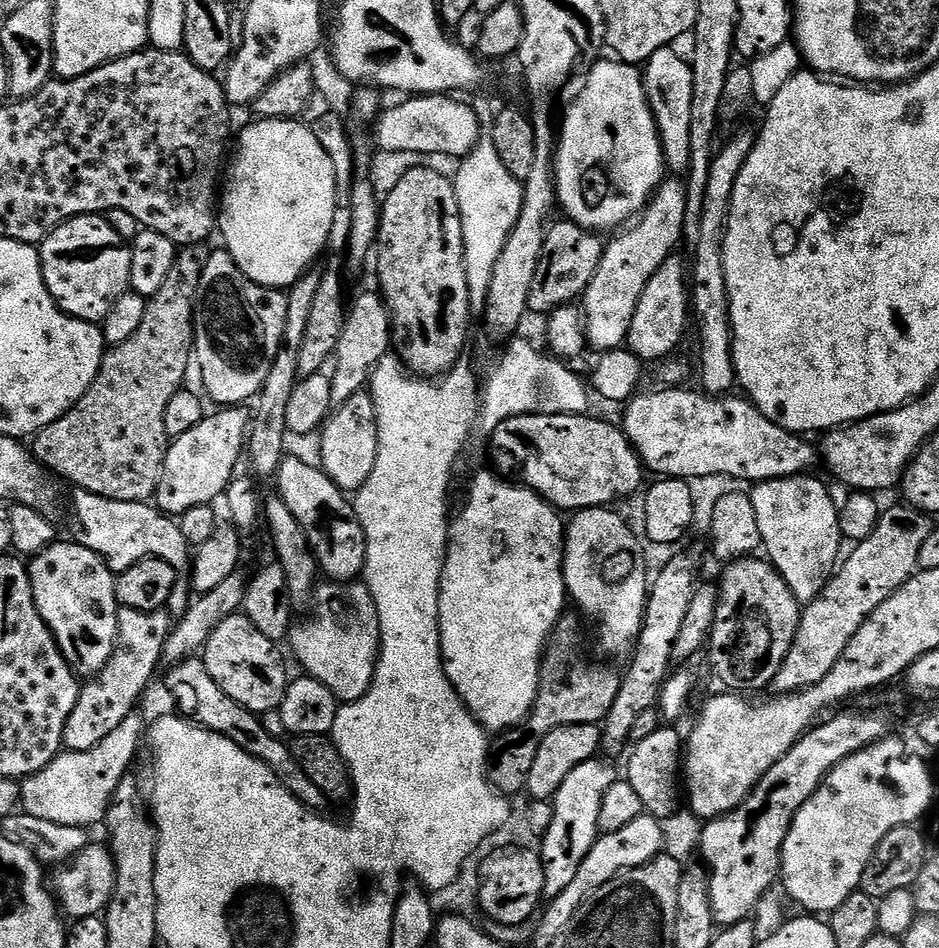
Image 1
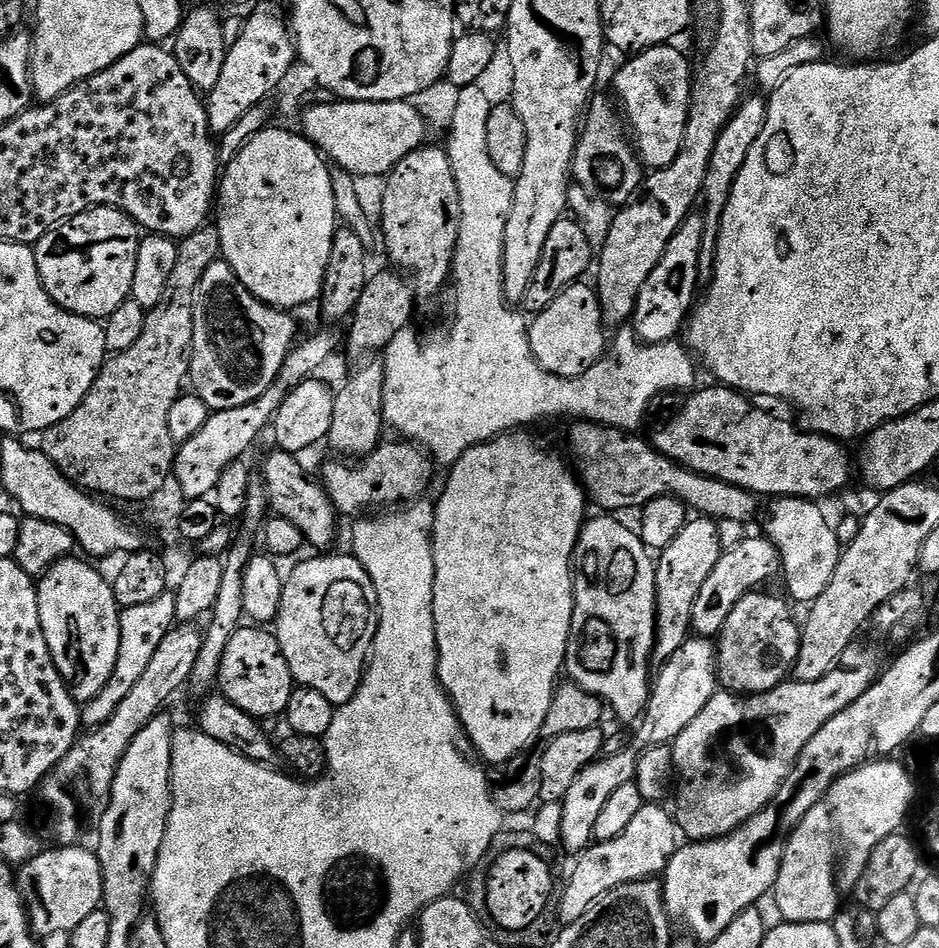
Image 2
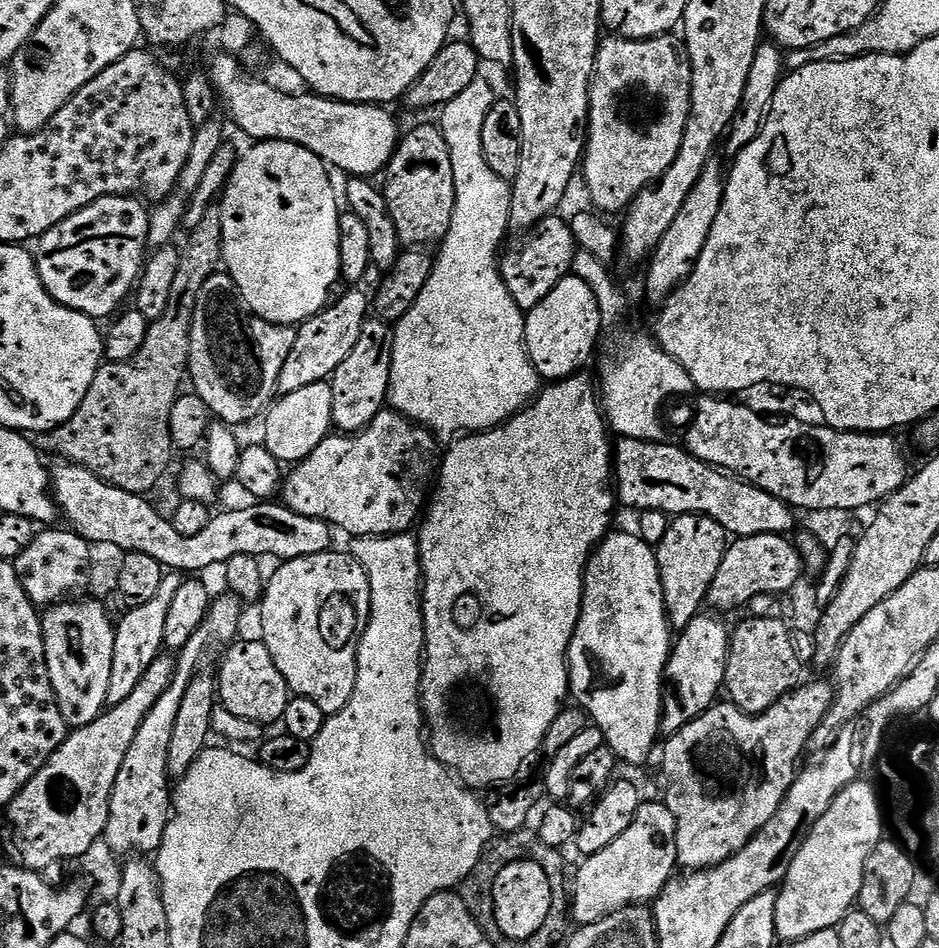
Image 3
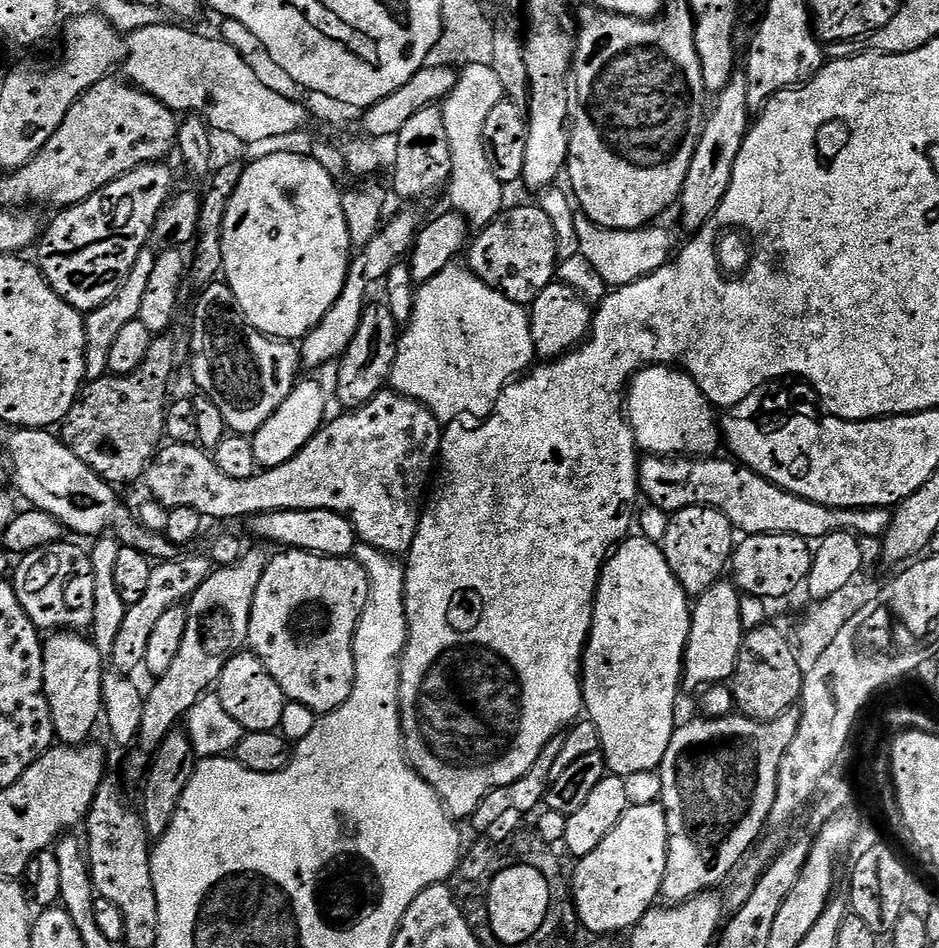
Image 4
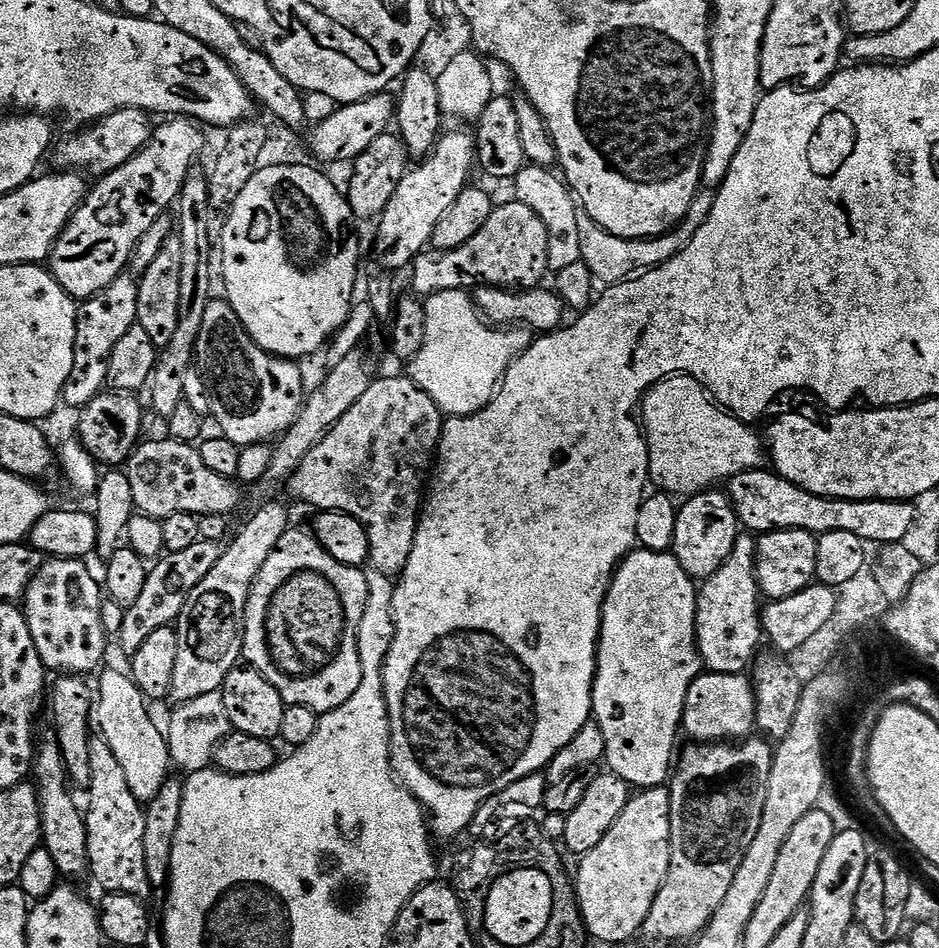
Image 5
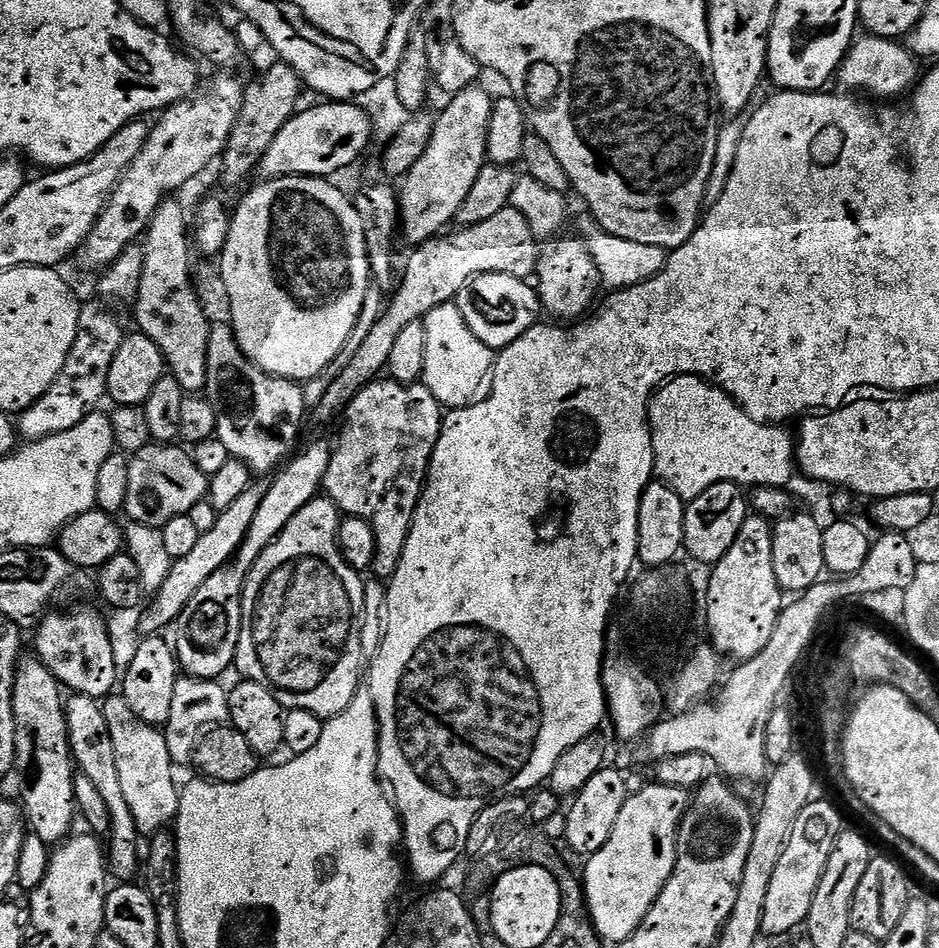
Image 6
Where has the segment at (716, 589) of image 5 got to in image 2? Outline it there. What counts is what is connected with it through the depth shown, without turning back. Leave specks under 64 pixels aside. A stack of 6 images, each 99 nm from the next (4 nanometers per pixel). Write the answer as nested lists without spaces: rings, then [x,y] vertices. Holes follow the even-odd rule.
[[[689,637],[681,649],[674,650],[674,655],[666,666],[662,666],[655,673],[648,693],[648,706],[644,709],[644,715],[635,725],[636,730],[631,733],[632,747],[622,750],[620,754],[613,756],[601,755],[570,785],[566,798],[560,801],[562,806],[562,838],[559,842],[561,849],[579,854],[593,843],[592,831],[602,811],[602,805],[606,803],[607,793],[618,790],[618,786],[626,786],[633,783],[638,770],[641,753],[652,747],[669,745],[686,730],[690,722],[702,712],[706,702],[718,691],[718,673],[716,670],[717,647],[709,637]]]

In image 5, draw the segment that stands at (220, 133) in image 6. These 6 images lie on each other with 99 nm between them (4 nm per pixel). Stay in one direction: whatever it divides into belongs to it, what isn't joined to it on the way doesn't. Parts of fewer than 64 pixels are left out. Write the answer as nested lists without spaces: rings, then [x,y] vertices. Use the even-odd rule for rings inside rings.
[[[172,118],[155,129],[152,134],[152,143],[148,144],[130,162],[118,166],[118,170],[101,175],[100,180],[84,197],[80,205],[70,218],[70,222],[62,230],[62,234],[52,247],[50,257],[50,271],[73,300],[79,302],[89,300],[98,294],[110,282],[114,282],[129,267],[134,246],[138,246],[138,238],[150,230],[154,218],[165,215],[177,203],[183,184],[186,182],[188,171],[200,159],[200,151],[205,151],[205,133],[201,125],[191,118]]]

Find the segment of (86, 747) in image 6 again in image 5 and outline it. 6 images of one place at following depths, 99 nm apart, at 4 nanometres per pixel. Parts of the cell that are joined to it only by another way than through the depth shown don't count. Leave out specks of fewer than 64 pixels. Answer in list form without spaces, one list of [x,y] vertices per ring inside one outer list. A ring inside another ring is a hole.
[[[103,738],[90,742],[90,786],[86,789],[88,808],[83,809],[88,843],[90,876],[105,893],[117,892],[148,898],[154,892],[142,858],[142,838],[146,834],[145,805],[134,796],[126,782],[117,755]]]

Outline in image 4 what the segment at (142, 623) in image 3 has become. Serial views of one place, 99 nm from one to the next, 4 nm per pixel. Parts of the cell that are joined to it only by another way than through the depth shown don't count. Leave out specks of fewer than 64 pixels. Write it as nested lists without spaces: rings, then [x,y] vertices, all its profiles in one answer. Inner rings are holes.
[[[207,555],[182,556],[159,561],[150,574],[146,594],[142,594],[142,598],[138,598],[138,602],[127,605],[125,618],[114,641],[113,654],[110,659],[111,667],[117,673],[135,674],[134,672],[144,668],[146,646],[149,645],[150,634],[154,630],[154,626],[158,626],[162,614],[166,614],[166,610],[170,610],[175,604],[184,604],[195,594],[198,586],[202,586],[202,582],[206,582],[206,578],[214,570],[213,561]]]

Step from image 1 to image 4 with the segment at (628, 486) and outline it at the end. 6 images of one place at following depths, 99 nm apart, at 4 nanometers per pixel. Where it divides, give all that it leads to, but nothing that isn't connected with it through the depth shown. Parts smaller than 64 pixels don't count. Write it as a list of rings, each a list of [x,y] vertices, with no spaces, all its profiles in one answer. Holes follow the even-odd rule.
[[[649,456],[640,460],[640,492],[649,505],[660,508],[666,513],[681,512],[683,508],[716,508],[732,523],[733,529],[744,536],[761,536],[762,534],[790,534],[800,536],[809,542],[819,542],[832,532],[850,532],[861,536],[885,537],[892,521],[892,512],[887,508],[827,508],[818,502],[810,502],[801,496],[790,494],[774,482],[762,478],[754,470],[735,459],[716,460],[720,458],[689,458],[686,456]]]

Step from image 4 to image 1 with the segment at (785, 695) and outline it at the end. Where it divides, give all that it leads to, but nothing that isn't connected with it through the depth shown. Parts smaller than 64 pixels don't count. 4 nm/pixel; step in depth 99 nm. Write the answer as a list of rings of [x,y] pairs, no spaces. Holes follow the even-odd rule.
[[[736,559],[724,568],[724,577],[718,580],[712,635],[706,645],[706,657],[717,678],[736,694],[756,694],[752,692],[771,685],[794,642],[802,611],[776,569],[767,559],[756,559]]]

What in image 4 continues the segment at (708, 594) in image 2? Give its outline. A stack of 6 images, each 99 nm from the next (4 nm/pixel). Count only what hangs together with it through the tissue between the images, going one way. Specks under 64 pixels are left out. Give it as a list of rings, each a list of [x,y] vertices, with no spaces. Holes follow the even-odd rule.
[[[762,534],[744,536],[735,545],[730,561],[731,571],[736,571],[734,583],[741,593],[767,598],[769,601],[784,600],[807,581],[811,572],[814,548],[807,540],[790,534]]]

